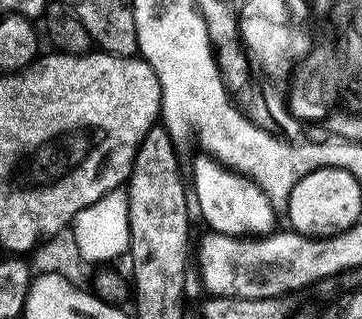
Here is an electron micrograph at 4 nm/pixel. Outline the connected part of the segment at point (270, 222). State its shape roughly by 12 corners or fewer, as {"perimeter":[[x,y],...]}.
{"perimeter":[[210,154],[192,196],[211,232],[257,238],[276,209],[250,177]]}

